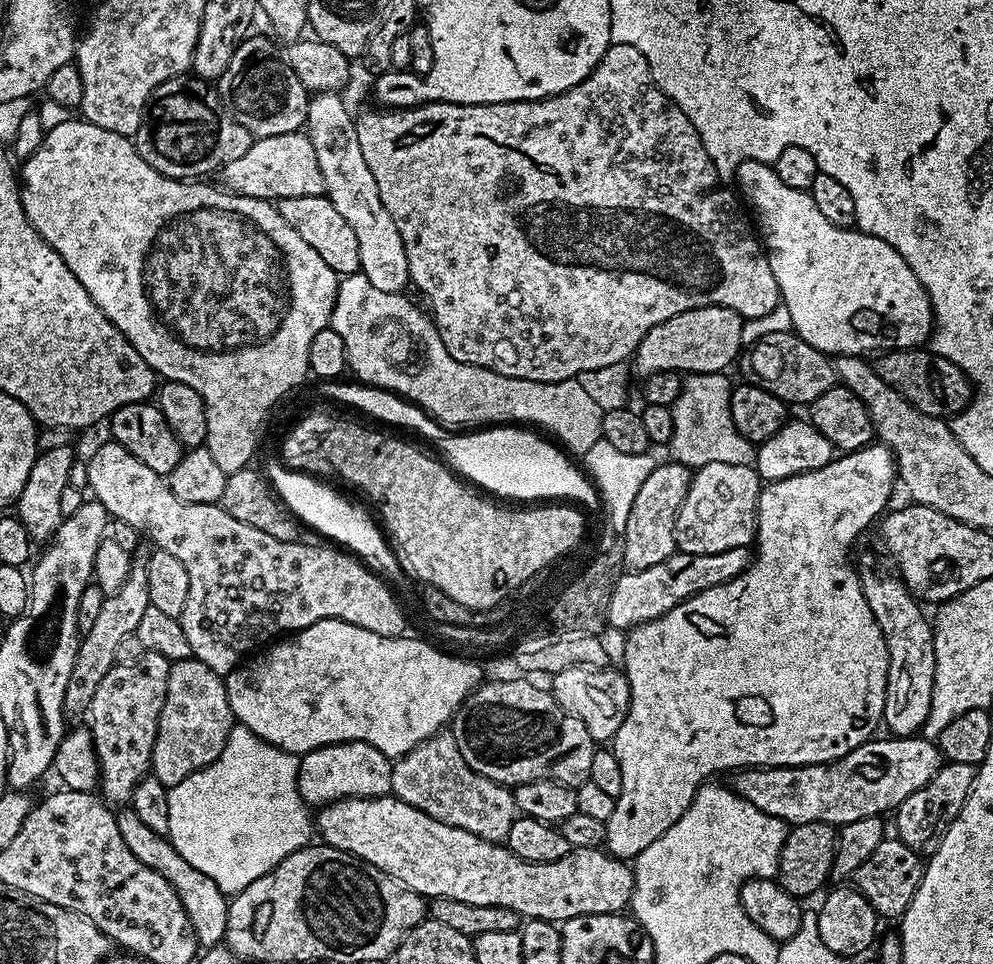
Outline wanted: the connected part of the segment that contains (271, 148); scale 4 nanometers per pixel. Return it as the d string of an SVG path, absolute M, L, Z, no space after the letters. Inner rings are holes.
M303 132L274 134L253 139L250 150L242 158L234 158L222 169L223 187L250 198L279 202L286 198L323 196L324 179L310 138Z

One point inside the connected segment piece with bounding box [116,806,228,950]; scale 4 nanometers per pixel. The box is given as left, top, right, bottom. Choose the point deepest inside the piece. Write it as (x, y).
(206, 906)

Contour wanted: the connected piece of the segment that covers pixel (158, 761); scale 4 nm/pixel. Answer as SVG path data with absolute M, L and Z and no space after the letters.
M189 658L173 663L170 678L166 678L166 702L162 702L162 714L158 718L158 734L154 738L150 769L151 775L156 776L158 782L162 782L169 789L182 782L182 778L190 778L190 774L210 766L218 758L218 754L222 754L234 723L224 682L225 677L221 673L210 670L210 666L206 666L201 660Z

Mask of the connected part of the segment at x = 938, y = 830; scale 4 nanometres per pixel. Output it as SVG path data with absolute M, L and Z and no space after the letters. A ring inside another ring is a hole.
M945 763L941 766L938 774L934 774L934 778L930 778L930 782L926 782L926 786L922 786L922 790L914 790L914 794L910 794L910 798L906 798L894 809L895 839L901 840L906 846L910 846L915 852L921 854L935 852L937 846L940 845L940 839L946 834L946 830L954 822L954 818L958 818L970 790L974 786L977 771L975 764Z

